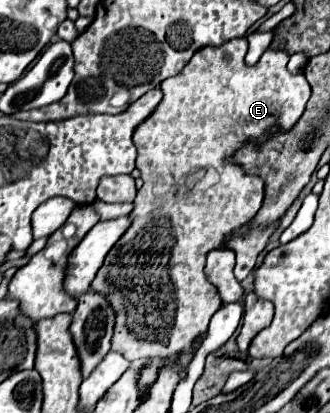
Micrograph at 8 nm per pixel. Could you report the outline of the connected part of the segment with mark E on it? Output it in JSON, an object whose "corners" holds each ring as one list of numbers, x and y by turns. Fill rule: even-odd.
{"corners":[[231,39,221,47,203,47,183,67,183,73,161,83,163,99,153,115,143,121,135,133,133,143,139,151,137,169,141,171,143,187,137,191,135,209,131,213,131,227,115,243,105,257,103,267,91,283,91,289,103,293,117,313,113,349,123,353,125,359,135,361,143,357,165,359,181,349,189,347,201,333,207,331,211,317,221,307,221,297,215,285,207,283,203,273,205,257,213,249,235,251,234,275,241,282,256,266,258,255,268,244,271,225,252,226,246,236,233,236,257,215,265,195,265,183,261,177,249,177,241,165,233,161,233,155,245,145,255,143,261,147,269,137,279,131,289,131,305,111,311,87,307,79,287,71,289,55,283,49,267,49,263,57,253,65,245,65,247,39]]}

